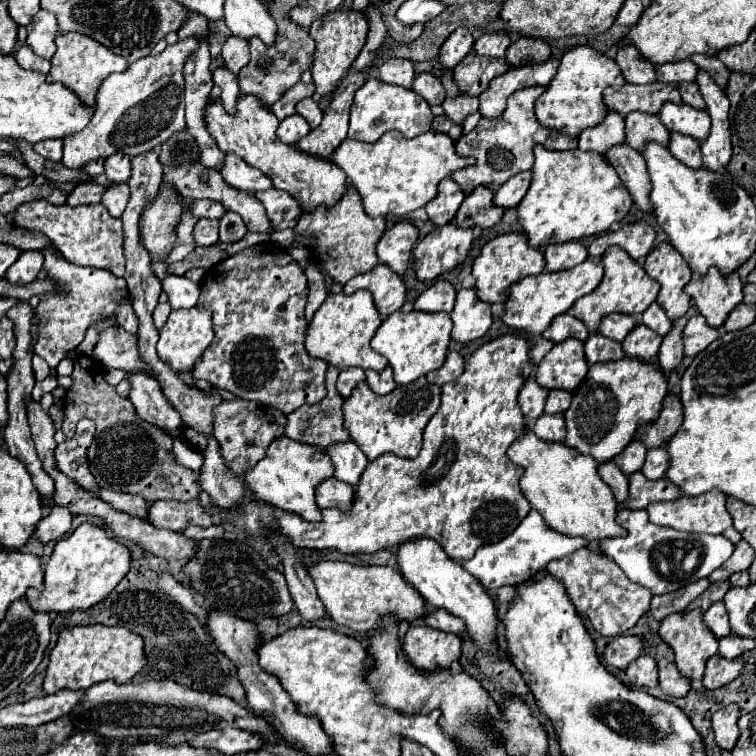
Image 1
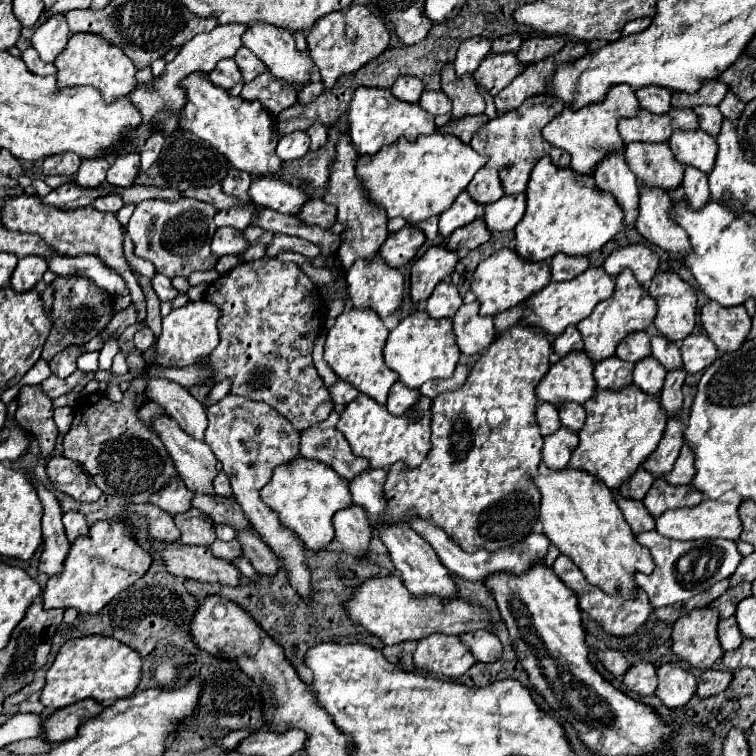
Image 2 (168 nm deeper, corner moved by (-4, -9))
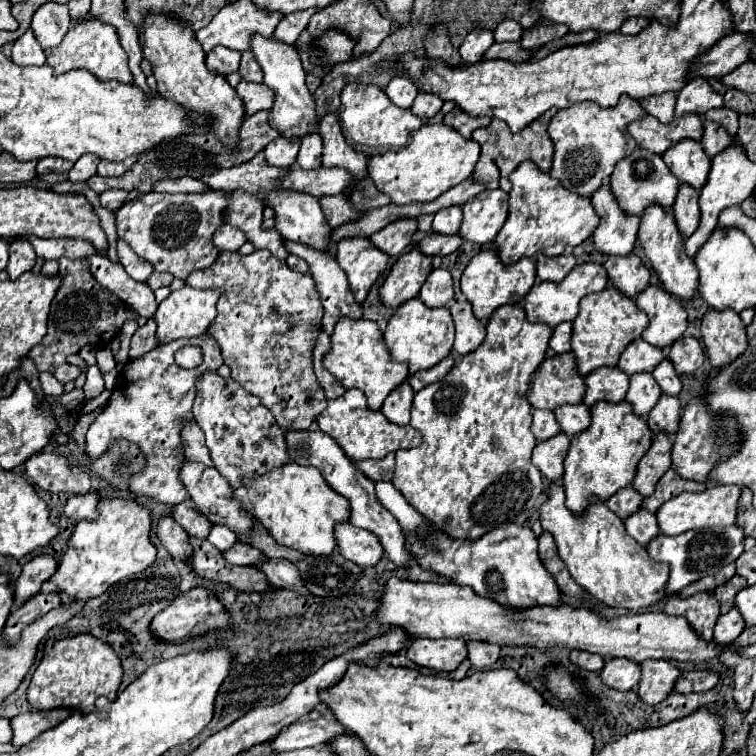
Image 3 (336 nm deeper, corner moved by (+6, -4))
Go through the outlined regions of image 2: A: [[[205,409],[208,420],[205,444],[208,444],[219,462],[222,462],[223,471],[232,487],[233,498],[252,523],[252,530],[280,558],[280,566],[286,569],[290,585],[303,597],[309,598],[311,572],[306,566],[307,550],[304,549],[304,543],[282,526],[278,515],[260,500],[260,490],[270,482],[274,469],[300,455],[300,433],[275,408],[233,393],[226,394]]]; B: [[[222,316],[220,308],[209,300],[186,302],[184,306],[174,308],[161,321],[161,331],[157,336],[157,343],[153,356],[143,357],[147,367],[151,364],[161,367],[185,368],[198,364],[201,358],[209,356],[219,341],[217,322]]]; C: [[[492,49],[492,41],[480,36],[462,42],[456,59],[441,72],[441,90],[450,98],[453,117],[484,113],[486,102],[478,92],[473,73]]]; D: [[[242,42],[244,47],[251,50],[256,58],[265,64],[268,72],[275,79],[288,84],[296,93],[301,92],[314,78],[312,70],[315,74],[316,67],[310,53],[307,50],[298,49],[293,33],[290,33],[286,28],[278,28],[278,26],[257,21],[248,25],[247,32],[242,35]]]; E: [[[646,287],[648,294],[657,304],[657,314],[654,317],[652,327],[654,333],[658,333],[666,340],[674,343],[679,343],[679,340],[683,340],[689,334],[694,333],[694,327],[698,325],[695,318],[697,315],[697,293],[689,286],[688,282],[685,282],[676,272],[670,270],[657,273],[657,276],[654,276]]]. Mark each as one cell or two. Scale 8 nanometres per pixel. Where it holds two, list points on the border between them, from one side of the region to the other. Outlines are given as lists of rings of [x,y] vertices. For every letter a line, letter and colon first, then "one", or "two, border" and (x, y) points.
A: one
B: one
C: two, border (453, 62), (453, 67), (458, 74), (469, 72), (472, 74)
D: one
E: one

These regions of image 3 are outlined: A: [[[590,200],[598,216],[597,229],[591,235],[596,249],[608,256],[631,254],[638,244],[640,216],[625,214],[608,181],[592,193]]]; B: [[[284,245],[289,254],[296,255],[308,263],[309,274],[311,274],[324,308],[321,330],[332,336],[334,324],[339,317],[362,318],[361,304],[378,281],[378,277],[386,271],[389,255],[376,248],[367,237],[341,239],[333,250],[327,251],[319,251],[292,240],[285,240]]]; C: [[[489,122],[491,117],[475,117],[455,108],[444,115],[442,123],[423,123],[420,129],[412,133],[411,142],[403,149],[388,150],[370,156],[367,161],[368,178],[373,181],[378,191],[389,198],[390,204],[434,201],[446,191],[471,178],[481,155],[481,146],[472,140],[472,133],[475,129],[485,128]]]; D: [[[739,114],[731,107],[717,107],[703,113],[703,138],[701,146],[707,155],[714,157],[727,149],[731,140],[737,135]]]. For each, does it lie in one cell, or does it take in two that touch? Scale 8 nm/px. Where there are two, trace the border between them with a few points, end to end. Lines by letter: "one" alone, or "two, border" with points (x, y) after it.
A: one
B: two, border (333, 250), (337, 264), (345, 274), (349, 289), (360, 304)
C: two, border (442, 122), (451, 125), (465, 138), (470, 138)
D: two, border (703, 117), (707, 116), (717, 122), (732, 138)

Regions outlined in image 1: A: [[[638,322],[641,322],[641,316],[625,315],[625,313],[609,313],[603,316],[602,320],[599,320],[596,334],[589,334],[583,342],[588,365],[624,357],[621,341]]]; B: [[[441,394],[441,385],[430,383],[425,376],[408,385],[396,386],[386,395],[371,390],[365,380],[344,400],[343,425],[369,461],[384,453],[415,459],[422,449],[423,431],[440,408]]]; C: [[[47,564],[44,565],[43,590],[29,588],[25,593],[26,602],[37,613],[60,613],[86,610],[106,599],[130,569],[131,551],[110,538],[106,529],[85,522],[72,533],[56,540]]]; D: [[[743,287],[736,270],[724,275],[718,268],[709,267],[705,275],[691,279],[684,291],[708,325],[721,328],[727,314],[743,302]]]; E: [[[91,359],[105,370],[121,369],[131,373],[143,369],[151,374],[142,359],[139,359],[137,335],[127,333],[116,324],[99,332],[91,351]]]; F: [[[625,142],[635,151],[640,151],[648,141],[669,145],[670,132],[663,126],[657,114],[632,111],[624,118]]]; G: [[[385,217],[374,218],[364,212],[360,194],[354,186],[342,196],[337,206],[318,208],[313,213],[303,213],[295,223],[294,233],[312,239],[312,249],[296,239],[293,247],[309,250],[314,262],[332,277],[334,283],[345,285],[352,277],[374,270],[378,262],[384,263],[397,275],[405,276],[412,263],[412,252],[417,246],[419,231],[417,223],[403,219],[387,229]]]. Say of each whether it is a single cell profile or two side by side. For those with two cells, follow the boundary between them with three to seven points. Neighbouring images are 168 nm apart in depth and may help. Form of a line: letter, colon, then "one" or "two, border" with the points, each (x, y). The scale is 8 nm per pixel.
A: two, border (597, 332), (607, 338), (613, 338), (620, 342)
B: one
C: one
D: one
E: one
F: one
G: two, border (387, 229), (381, 235), (376, 245), (376, 254), (379, 261)

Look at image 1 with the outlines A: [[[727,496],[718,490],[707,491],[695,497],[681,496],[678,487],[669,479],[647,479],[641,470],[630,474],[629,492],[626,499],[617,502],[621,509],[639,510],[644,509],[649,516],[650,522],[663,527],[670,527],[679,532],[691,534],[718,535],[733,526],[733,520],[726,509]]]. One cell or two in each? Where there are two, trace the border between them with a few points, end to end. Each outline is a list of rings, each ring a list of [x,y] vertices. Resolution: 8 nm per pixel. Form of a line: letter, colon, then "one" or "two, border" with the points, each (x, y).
A: two, border (680, 495), (678, 498), (671, 500), (651, 502), (645, 510)

